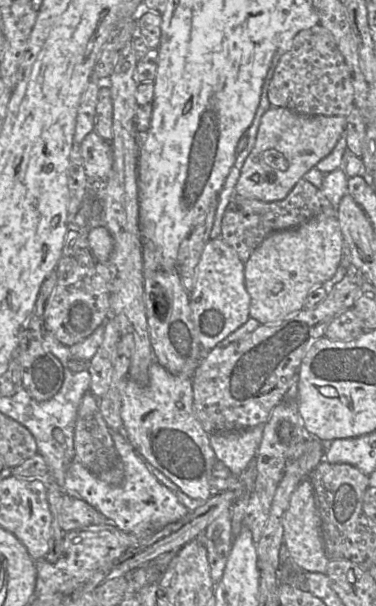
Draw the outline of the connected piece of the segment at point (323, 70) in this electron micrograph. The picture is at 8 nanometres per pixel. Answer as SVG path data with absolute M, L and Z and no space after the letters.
M320 25L299 31L291 48L277 62L268 83L268 100L271 106L285 107L307 116L346 117L354 108L354 91L344 57L338 50L331 33Z

